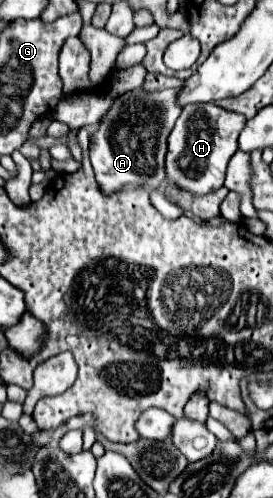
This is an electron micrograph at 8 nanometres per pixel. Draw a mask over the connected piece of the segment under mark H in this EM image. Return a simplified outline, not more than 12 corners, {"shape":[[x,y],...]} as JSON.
{"shape":[[215,103],[181,111],[167,179],[195,195],[223,187],[247,119]]}

